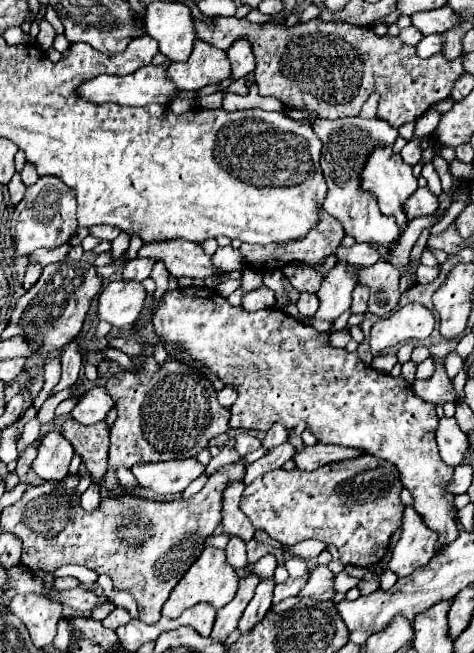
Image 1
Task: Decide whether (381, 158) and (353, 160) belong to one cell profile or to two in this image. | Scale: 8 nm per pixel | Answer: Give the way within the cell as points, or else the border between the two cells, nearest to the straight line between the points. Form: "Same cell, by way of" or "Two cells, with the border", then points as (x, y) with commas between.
Two cells, with the border (392, 146), (376, 148), (368, 156), (368, 160), (366, 160), (364, 169), (360, 174), (360, 188), (364, 192), (370, 192), (376, 198)

